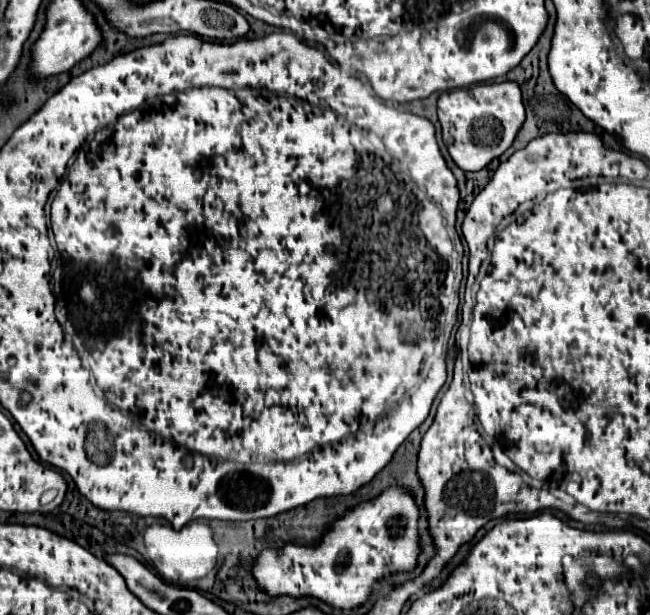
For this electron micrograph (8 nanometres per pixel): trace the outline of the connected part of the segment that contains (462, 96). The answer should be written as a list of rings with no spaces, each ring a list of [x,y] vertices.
[[[500,82],[442,92],[438,98],[438,120],[442,126],[442,140],[452,160],[464,172],[478,172],[510,148],[524,124],[520,88],[516,82]]]

